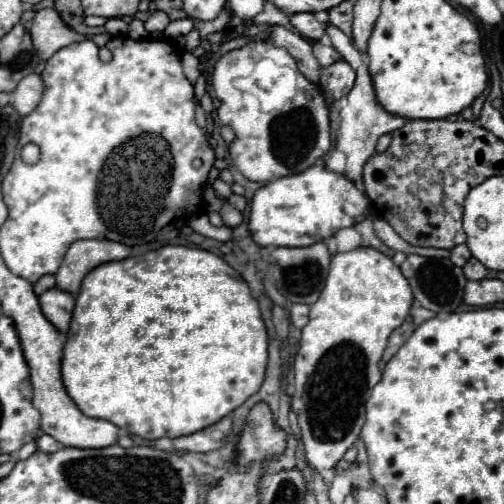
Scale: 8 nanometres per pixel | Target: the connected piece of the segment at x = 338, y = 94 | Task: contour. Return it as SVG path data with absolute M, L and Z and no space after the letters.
M340 59L340 61L322 69L320 85L324 87L326 97L330 97L332 101L340 101L342 97L346 97L350 93L354 79L356 79L354 69L346 61Z

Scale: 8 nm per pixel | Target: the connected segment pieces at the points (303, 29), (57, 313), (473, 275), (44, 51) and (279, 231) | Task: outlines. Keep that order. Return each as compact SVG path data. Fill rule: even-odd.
M294 13L290 17L290 23L294 25L294 29L302 37L306 37L310 41L318 41L324 35L324 31L326 31L326 25L320 23L312 13Z
M48 289L40 295L40 307L46 319L60 331L68 333L70 319L72 319L72 309L74 309L74 295L60 291L60 289Z
M470 257L468 259L468 263L464 265L464 275L468 277L468 279L486 279L488 277L488 269L478 261L478 259L474 259L474 257Z
M42 9L36 13L32 27L30 27L32 43L40 55L42 61L48 61L56 51L62 47L68 47L72 43L78 43L84 39L84 35L72 31L58 15L56 9Z
M314 165L298 175L280 177L260 187L250 205L248 229L260 247L308 247L344 227L352 227L356 217L366 215L368 209L368 197L350 179L328 171L324 165Z

